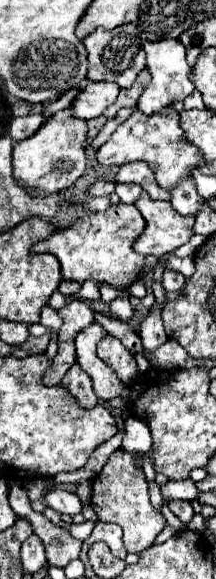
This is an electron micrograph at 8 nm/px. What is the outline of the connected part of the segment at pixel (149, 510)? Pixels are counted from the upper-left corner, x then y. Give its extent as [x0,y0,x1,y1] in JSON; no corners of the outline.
[92,449,166,553]

